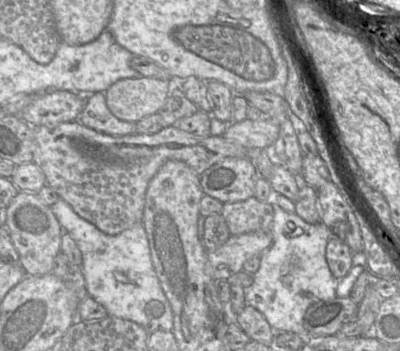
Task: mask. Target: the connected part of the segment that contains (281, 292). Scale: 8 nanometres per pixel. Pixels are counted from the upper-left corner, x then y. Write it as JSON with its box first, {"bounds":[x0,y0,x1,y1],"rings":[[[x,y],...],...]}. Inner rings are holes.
{"bounds":[245,194,367,335],"rings":[[[277,194],[276,201],[270,203],[274,210],[273,222],[270,228],[273,242],[260,256],[260,267],[253,276],[253,284],[245,290],[246,304],[261,312],[274,331],[290,331],[305,335],[303,319],[307,309],[318,301],[331,300],[336,296],[350,296],[357,278],[367,270],[366,256],[363,251],[354,253],[354,265],[349,273],[342,279],[336,279],[326,260],[326,247],[332,237],[330,229],[321,222],[311,224],[303,220],[295,213],[294,201],[282,194]]]}

